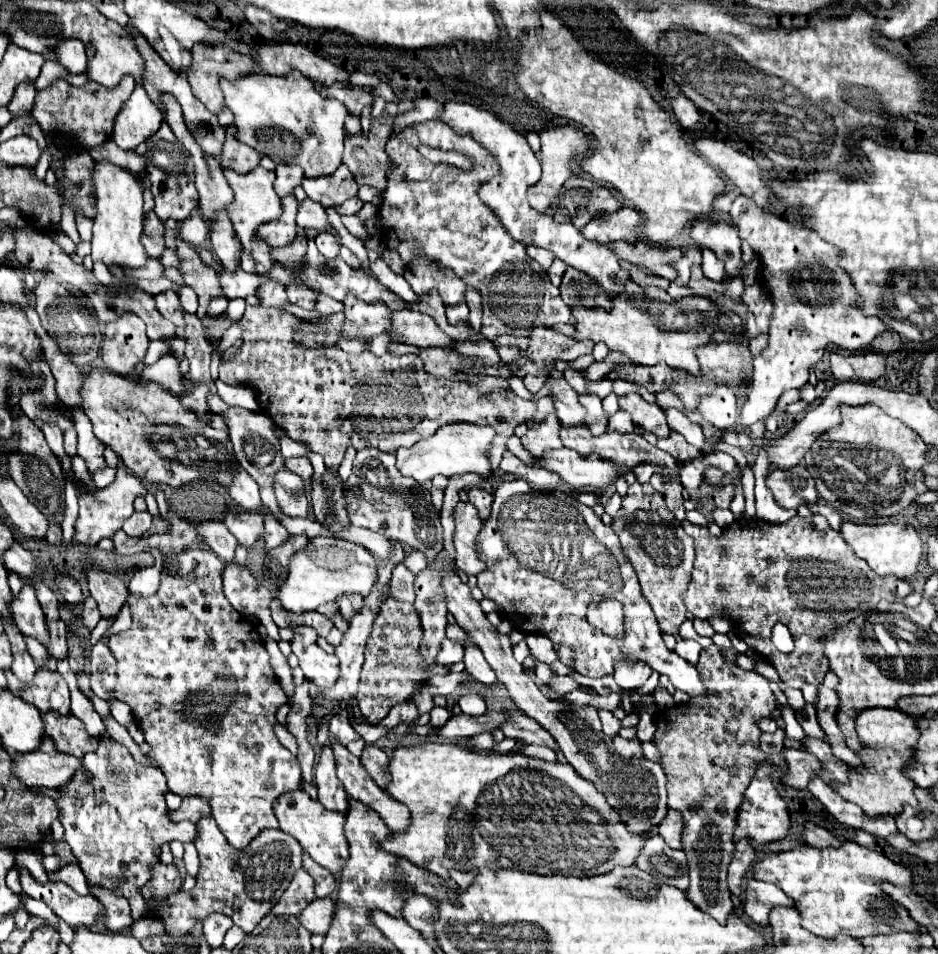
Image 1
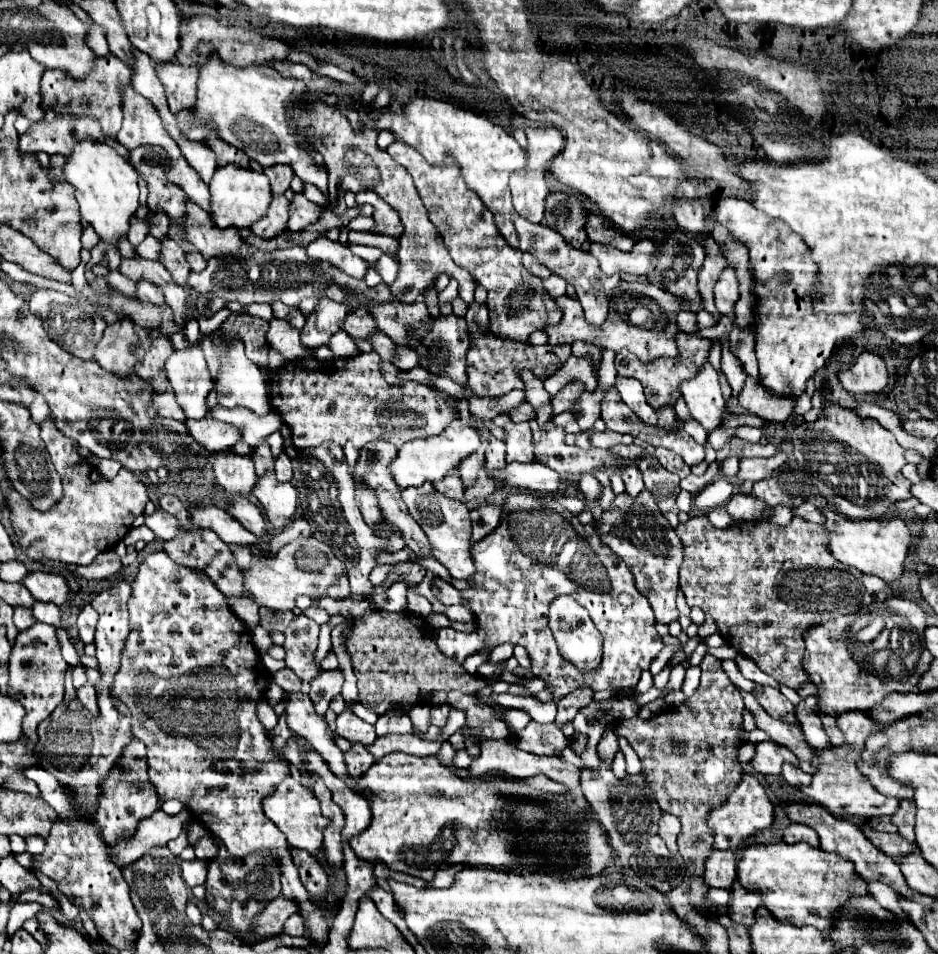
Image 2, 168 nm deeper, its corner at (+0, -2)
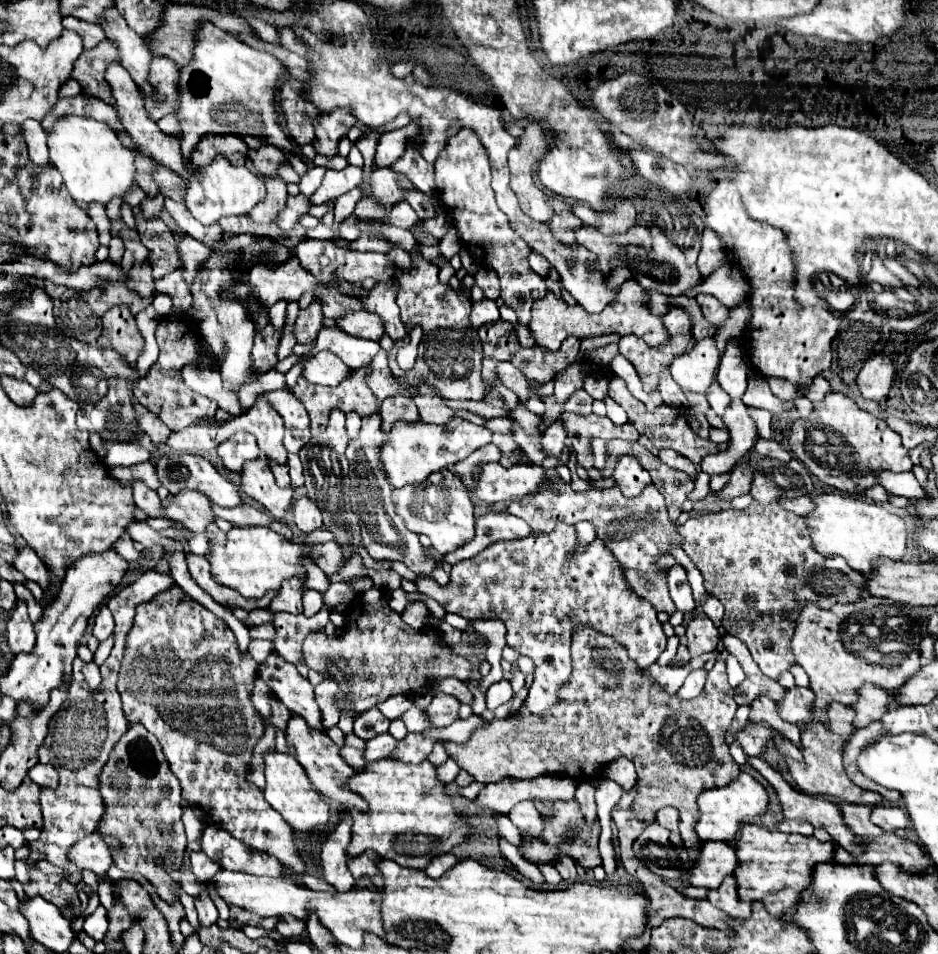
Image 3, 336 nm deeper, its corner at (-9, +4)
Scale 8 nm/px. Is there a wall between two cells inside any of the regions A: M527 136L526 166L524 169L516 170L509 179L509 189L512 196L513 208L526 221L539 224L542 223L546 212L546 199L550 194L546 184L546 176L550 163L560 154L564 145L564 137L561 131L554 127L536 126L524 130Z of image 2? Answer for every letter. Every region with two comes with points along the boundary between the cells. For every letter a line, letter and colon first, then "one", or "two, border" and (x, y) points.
A: one

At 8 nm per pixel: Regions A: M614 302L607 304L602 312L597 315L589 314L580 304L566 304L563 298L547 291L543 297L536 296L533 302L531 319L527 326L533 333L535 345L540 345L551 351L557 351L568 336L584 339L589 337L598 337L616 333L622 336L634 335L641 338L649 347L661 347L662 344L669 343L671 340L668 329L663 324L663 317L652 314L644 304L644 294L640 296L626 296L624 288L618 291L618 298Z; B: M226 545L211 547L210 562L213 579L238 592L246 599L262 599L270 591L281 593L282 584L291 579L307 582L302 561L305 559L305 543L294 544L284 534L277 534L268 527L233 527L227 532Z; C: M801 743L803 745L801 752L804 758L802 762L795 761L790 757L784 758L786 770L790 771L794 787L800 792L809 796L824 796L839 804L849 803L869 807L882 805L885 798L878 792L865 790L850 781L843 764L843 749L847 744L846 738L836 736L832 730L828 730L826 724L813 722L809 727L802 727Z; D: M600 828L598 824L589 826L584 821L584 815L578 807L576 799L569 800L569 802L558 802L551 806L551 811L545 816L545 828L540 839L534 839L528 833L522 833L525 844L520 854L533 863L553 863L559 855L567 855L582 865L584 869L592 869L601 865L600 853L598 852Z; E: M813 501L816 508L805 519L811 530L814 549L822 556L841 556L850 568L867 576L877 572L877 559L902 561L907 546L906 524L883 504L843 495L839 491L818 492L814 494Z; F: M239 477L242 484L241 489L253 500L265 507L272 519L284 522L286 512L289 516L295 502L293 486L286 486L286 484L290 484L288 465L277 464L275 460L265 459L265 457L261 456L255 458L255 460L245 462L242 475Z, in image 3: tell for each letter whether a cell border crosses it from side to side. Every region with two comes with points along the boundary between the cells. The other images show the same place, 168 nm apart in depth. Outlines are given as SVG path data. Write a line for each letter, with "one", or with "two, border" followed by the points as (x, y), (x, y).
A: one
B: one
C: one
D: one
E: one
F: two, border (267, 459), (275, 481), (280, 486), (285, 486)

